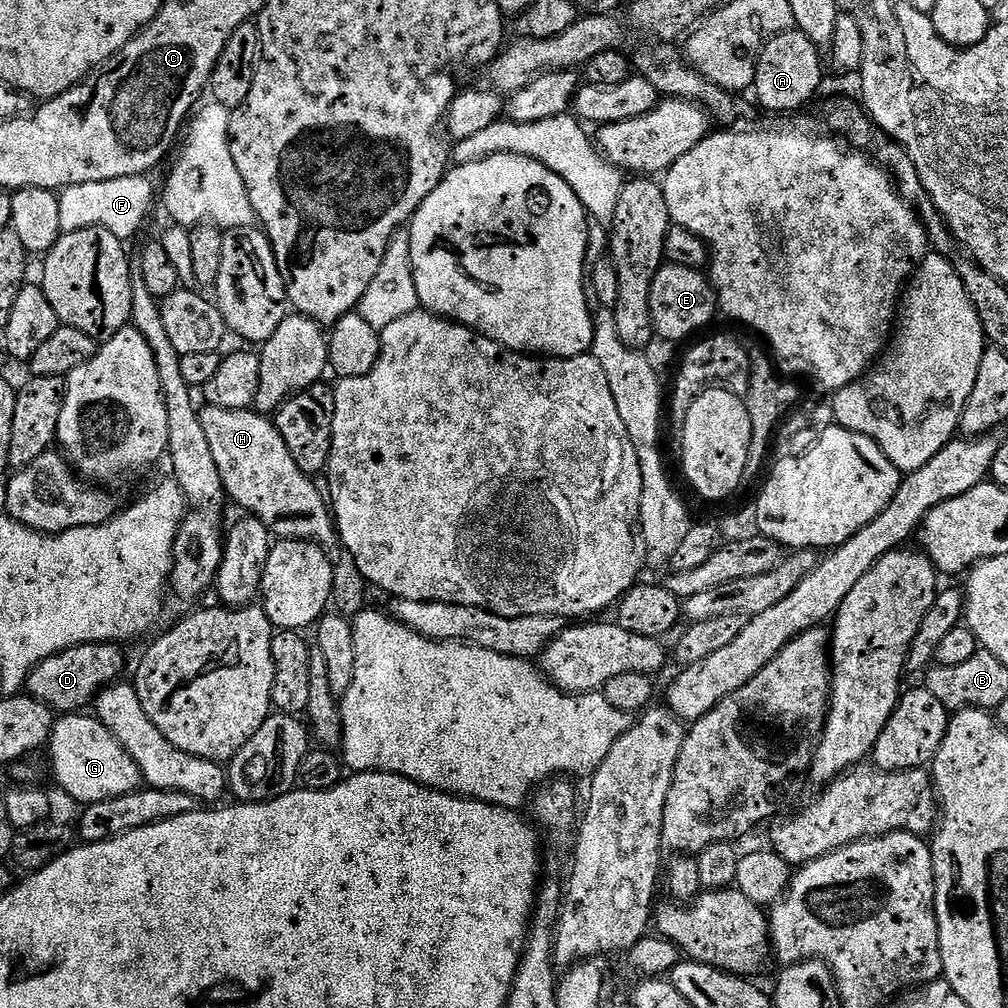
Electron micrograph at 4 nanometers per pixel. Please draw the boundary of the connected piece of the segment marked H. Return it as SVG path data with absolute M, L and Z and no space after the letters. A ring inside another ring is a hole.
M204 404L199 409L202 431L206 433L206 442L210 442L210 454L214 454L214 466L218 466L218 474L222 474L224 490L229 501L232 500L245 513L257 516L263 522L273 537L285 540L310 540L325 542L333 539L334 516L326 503L323 491L316 489L311 475L303 472L294 462L282 434L275 423L267 415L255 410L222 410L222 406Z

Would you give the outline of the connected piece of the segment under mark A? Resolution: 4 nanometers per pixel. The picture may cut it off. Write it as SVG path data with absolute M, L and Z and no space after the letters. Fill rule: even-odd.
M789 30L772 37L760 51L760 60L756 63L754 93L757 102L772 112L780 112L776 114L790 114L794 108L810 103L824 76L820 56L821 49L802 31Z

